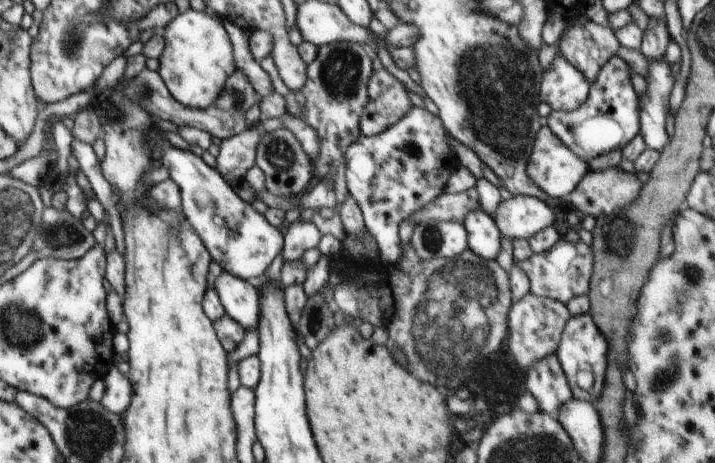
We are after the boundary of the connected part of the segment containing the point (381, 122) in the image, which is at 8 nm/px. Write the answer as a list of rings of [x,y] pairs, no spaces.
[[[386,69],[375,70],[367,84],[369,101],[359,120],[364,136],[379,135],[413,108],[404,84]]]

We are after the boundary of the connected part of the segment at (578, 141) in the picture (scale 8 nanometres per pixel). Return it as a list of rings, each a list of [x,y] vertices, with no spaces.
[[[614,55],[602,66],[597,79],[590,84],[585,103],[573,111],[552,111],[544,120],[562,142],[587,163],[616,149],[623,149],[640,133],[641,104],[632,87],[632,68],[620,56]]]

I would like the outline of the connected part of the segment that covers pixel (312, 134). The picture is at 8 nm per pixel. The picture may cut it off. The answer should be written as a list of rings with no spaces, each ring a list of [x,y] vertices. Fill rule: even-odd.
[[[286,112],[284,116],[262,120],[260,126],[263,132],[271,132],[276,129],[292,131],[311,160],[317,162],[318,158],[320,158],[321,144],[319,134],[304,119]]]

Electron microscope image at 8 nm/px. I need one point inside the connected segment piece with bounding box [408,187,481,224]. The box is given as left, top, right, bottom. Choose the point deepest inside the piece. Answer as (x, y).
(447, 206)

